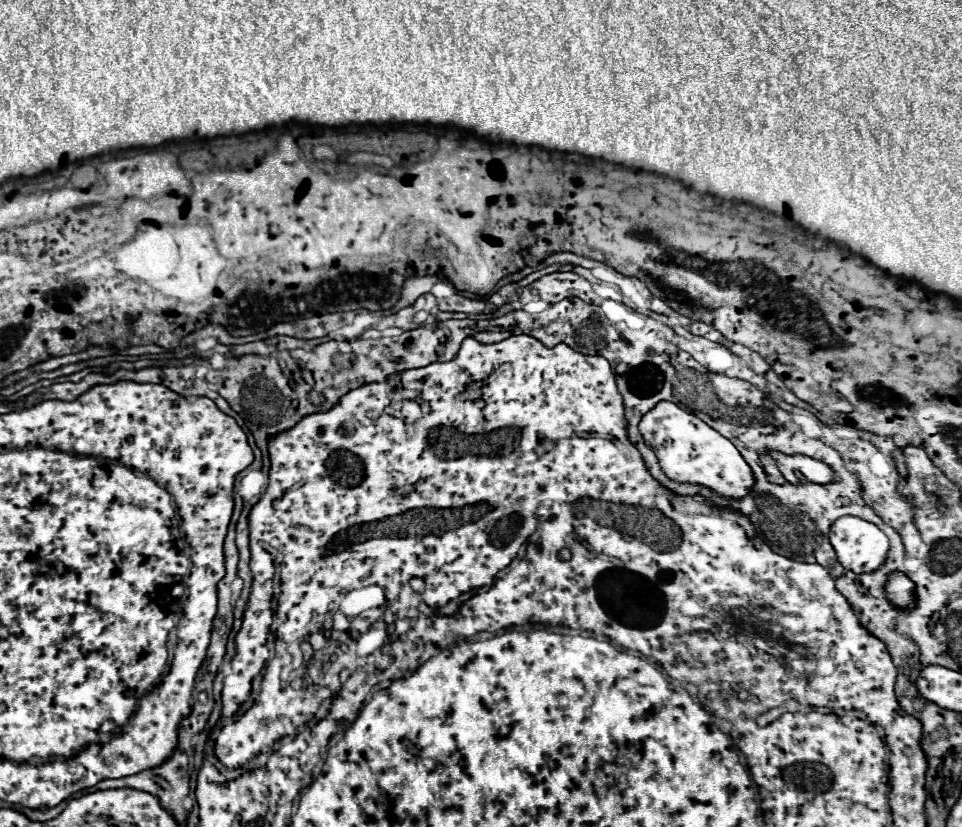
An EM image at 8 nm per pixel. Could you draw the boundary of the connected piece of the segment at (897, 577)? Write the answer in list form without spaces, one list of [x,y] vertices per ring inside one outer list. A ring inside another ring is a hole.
[[[902,572],[890,574],[890,578],[886,582],[888,600],[894,606],[900,606],[900,608],[914,606],[914,588],[916,588],[914,582],[906,574],[902,574]]]

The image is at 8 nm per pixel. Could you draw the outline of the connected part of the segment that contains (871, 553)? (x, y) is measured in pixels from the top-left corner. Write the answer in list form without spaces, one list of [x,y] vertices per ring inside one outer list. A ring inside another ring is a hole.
[[[860,518],[836,520],[830,528],[830,542],[838,562],[856,574],[882,568],[890,548],[886,534],[878,526]]]

